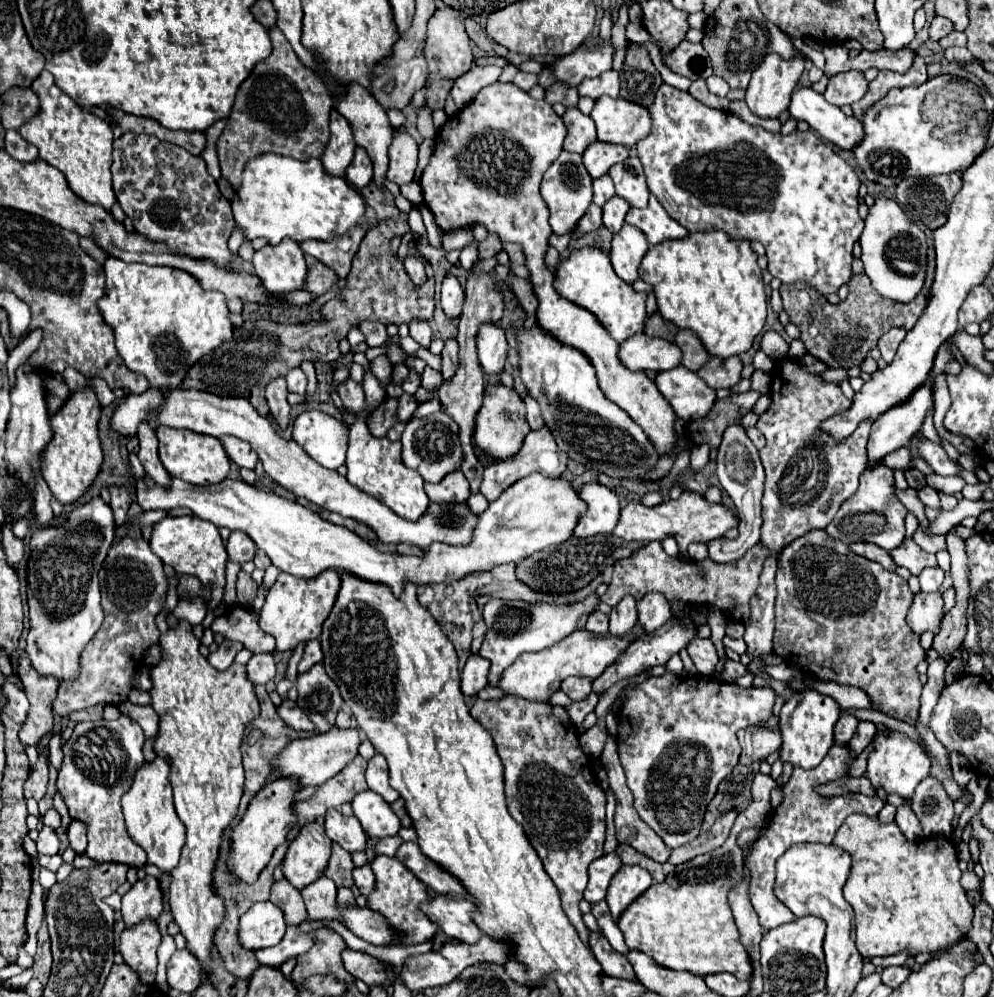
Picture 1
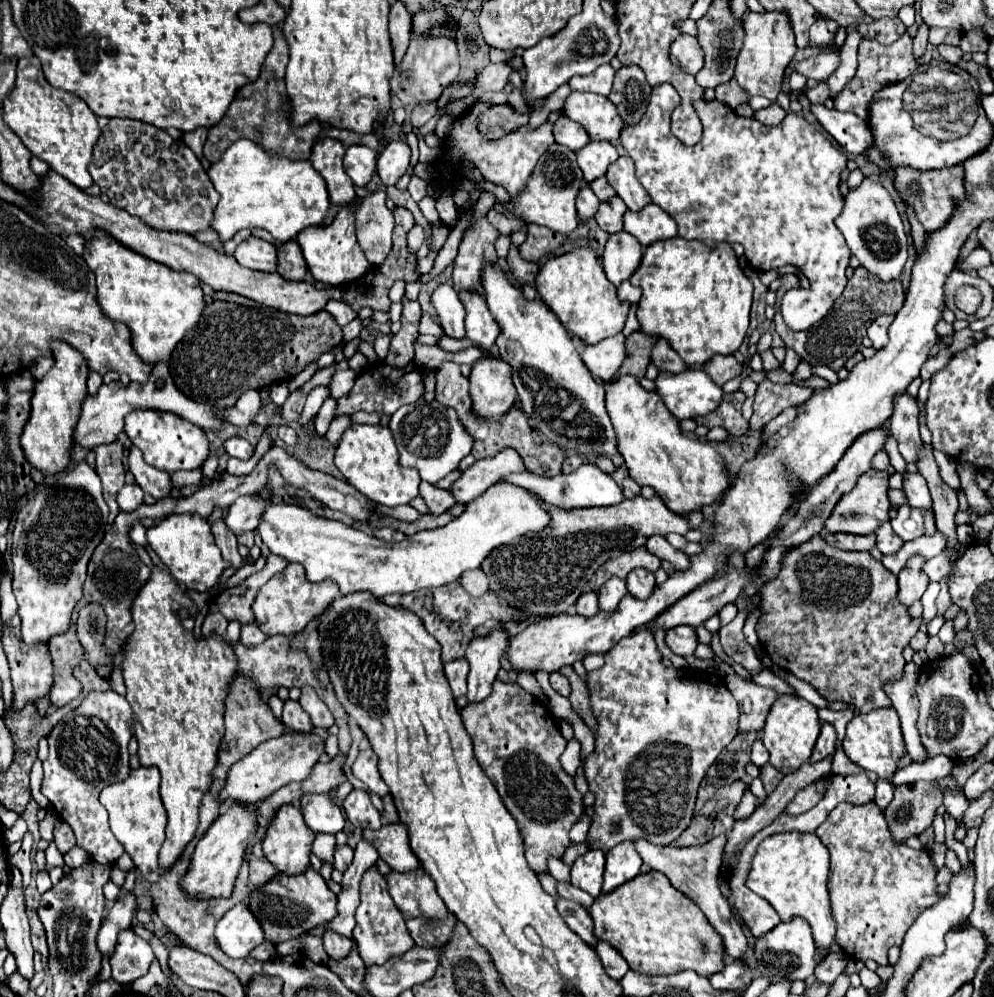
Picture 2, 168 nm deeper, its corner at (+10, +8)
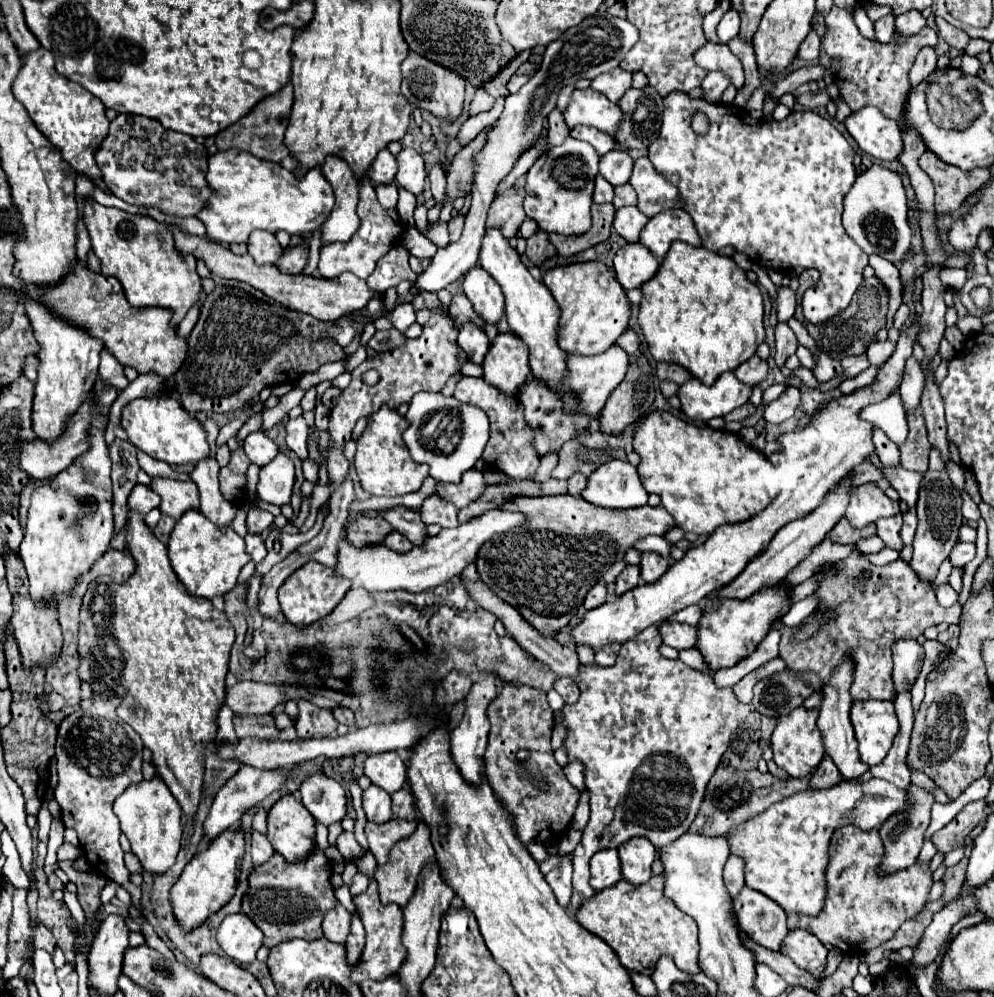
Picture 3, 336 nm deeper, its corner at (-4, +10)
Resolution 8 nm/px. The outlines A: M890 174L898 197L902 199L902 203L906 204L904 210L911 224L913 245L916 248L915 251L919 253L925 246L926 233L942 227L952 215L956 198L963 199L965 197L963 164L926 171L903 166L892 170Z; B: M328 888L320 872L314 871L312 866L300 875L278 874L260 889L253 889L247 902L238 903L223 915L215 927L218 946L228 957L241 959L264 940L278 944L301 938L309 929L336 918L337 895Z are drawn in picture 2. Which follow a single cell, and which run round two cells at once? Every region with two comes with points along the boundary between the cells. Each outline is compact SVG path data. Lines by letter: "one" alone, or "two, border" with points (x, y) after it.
A: two, border (906, 207), (908, 206), (913, 211), (915, 218), (927, 231)
B: two, border (247, 902), (251, 912), (263, 928), (265, 939)

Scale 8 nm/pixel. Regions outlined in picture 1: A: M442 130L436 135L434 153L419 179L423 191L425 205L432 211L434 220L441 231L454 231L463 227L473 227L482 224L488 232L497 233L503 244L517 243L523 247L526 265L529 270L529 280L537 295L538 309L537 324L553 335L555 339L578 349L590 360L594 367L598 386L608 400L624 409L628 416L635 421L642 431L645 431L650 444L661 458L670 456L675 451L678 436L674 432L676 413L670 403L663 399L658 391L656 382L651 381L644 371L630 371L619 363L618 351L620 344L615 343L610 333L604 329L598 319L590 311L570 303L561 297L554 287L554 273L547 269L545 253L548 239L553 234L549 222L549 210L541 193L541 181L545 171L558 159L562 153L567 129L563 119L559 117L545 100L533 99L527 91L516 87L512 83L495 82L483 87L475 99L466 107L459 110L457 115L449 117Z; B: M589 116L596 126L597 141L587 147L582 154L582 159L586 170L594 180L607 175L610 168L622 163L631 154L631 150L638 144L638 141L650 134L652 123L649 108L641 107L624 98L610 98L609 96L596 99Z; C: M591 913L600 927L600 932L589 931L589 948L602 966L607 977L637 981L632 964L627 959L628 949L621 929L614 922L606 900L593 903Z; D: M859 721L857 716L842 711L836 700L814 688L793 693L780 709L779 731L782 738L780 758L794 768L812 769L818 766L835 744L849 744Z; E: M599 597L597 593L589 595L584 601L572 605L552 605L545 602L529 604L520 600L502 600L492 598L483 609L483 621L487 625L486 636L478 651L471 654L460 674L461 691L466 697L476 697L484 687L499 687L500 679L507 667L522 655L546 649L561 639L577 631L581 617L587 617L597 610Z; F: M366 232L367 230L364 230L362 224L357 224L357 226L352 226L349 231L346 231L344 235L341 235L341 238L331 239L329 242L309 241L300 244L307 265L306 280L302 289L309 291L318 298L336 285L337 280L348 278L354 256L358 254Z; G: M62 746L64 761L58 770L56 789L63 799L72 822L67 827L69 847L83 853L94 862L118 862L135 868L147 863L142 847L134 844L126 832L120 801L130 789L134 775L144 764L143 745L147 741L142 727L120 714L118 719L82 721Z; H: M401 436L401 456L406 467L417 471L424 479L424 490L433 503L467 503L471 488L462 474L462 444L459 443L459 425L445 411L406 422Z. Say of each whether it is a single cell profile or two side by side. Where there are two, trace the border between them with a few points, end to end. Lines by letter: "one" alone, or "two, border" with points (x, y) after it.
A: one
B: two, border (597, 140), (625, 145), (630, 150)
C: two, border (601, 931), (609, 945), (615, 951), (626, 956)
D: two, border (842, 711), (833, 726), (833, 740), (835, 743)
E: two, border (478, 654), (490, 663), (487, 678), (488, 684)
F: two, border (305, 254), (314, 256), (325, 264), (337, 279)
G: two, border (73, 820), (79, 820), (86, 828), (85, 851)
H: two, border (460, 470), (448, 472), (438, 482), (425, 482)

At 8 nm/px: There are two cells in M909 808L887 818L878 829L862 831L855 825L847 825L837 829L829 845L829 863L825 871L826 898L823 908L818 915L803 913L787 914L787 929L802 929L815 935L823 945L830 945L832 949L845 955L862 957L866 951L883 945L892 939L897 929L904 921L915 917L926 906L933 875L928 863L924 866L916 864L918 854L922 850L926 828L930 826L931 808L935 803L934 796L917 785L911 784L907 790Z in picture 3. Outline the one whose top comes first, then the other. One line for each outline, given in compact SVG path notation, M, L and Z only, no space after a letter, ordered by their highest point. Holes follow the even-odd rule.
M913 784L909 786L907 794L909 808L887 818L884 824L877 829L883 846L882 861L879 861L877 869L877 875L880 879L893 876L894 873L902 872L902 869L909 869L916 864L918 854L922 850L925 840L924 833L926 828L930 826L931 808L935 803L934 796Z
M847 825L837 829L829 845L829 863L825 871L826 898L823 900L823 908L818 915L805 915L803 913L787 914L787 929L802 929L815 935L823 945L830 945L832 949L845 955L858 955L862 957L866 951L883 945L885 941L892 939L897 929L904 921L915 917L926 906L930 888L933 884L933 875L929 870L928 863L924 866L912 865L909 869L894 873L880 879L877 875L879 861L882 861L883 846L877 829L862 831L855 825Z

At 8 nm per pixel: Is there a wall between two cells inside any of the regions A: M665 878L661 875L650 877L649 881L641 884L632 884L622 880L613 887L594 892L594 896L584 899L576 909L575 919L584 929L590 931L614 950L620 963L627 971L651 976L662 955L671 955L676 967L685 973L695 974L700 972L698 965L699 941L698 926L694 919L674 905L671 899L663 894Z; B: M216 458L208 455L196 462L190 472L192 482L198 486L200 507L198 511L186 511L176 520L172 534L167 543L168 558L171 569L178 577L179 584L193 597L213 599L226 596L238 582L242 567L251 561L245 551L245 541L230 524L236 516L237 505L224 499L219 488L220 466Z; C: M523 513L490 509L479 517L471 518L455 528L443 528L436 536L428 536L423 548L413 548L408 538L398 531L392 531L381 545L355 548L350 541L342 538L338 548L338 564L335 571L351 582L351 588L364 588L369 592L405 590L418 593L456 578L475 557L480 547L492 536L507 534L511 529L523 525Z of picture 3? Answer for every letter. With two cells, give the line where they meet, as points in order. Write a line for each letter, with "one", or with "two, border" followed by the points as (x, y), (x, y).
A: one
B: two, border (198, 510), (216, 524), (228, 526)
C: two, border (382, 544), (397, 552), (407, 552), (413, 548)

